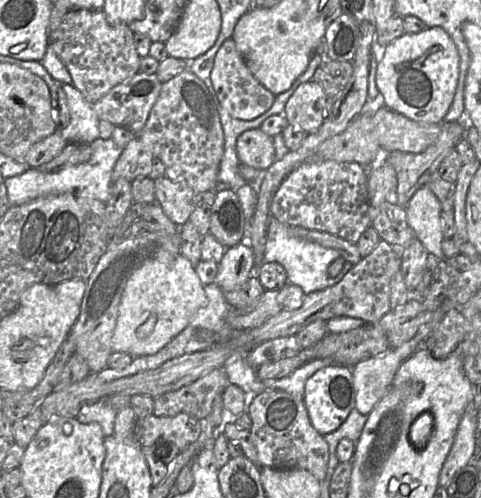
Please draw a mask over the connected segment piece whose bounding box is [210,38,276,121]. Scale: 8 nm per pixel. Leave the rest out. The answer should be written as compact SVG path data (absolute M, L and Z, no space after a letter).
M232 38L227 39L218 50L210 80L219 106L236 119L249 121L261 116L272 107L276 98L253 76Z

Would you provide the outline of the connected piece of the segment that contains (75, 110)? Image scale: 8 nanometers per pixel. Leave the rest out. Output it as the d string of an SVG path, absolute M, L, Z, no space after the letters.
M62 84L70 110L70 122L59 128L60 134L68 143L91 144L99 138L100 119L94 104L87 102L82 93L72 84Z

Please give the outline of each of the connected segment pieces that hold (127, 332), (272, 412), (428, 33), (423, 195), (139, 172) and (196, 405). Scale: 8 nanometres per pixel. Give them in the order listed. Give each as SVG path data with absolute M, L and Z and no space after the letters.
M181 254L170 261L150 261L136 270L123 291L111 347L133 357L153 355L183 331L204 305L204 284L195 266Z
M266 390L251 396L246 412L251 419L251 442L261 467L302 469L310 472L319 482L324 480L329 446L312 426L302 397L281 390Z
M427 27L418 33L404 33L382 49L382 57L377 64L375 83L383 96L384 106L406 118L428 124L444 120L458 85L460 55L450 35L441 27Z
M428 186L421 187L412 196L405 210L415 239L422 243L428 253L442 259L444 240L441 227L442 207L435 194Z
M138 136L122 150L112 174L112 183L124 178L130 183L139 177L148 177L154 156Z
M215 369L178 390L154 398L153 415L171 417L185 413L204 419L210 414L216 396L222 394L228 384L224 369Z

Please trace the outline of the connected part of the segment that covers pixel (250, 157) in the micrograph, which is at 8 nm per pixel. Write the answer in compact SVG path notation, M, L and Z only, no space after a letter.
M260 128L243 132L237 139L236 151L240 164L267 170L275 158L274 137Z

